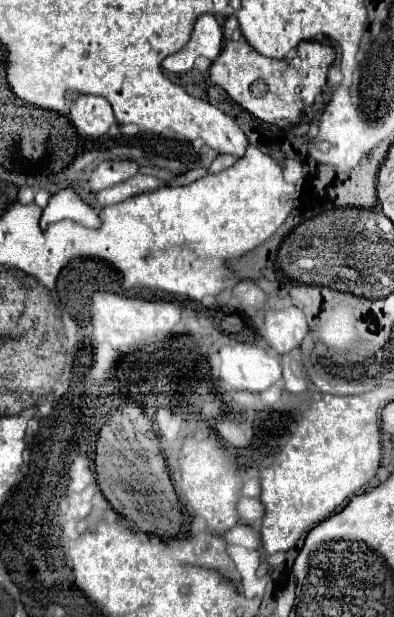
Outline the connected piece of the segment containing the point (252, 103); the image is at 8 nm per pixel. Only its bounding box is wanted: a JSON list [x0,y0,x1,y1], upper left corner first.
[210,16,336,128]

